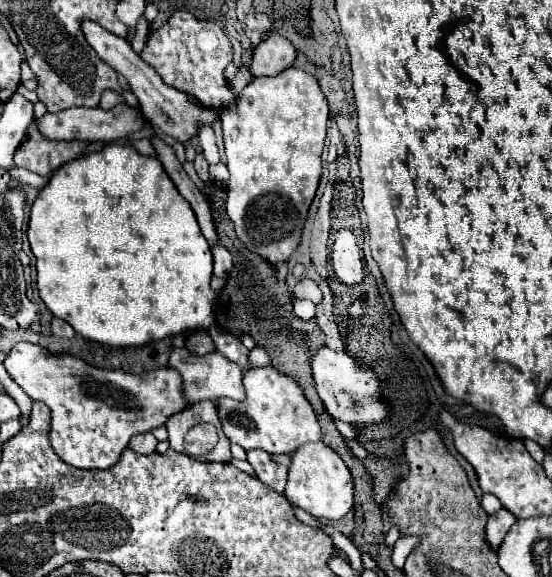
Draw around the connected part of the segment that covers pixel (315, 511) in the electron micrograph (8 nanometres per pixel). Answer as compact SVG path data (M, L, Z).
M324 442L304 444L292 454L284 496L294 508L302 508L304 512L320 520L336 522L352 510L352 504L354 504L352 492L354 492L354 482L352 482L350 470L342 462L342 458Z

